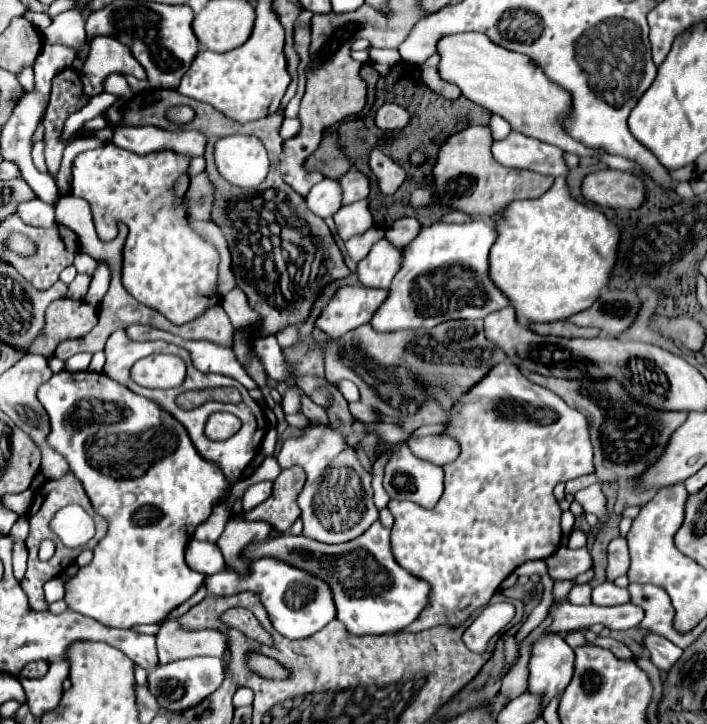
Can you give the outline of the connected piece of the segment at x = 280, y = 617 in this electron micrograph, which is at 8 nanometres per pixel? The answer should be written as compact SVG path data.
M277 559L253 561L247 573L221 571L217 575L209 575L205 579L205 585L207 585L207 591L213 595L237 595L243 591L257 593L261 597L263 607L269 613L271 625L275 627L277 633L281 633L287 639L309 637L317 633L321 627L325 627L325 623L335 619L335 607L329 595L329 587L325 587L321 579Z

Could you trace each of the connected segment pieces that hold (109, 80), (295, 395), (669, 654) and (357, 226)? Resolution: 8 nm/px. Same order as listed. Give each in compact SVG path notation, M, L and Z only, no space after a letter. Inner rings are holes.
M109 75L103 81L105 81L103 83L103 91L115 93L115 95L123 97L125 101L129 101L133 97L133 93L131 93L131 89L129 89L129 85L127 85L127 81L125 81L123 75Z
M291 385L291 391L287 391L285 397L283 397L283 409L285 409L287 415L289 415L289 413L297 413L297 411L301 409L301 397L303 397L303 395L305 395L305 393L301 391L301 387Z
M647 633L643 637L643 645L651 653L651 661L661 671L667 671L681 657L681 651L683 651L675 643L671 643L669 639L665 639L665 637L657 635L657 633Z
M367 199L341 207L341 209L333 215L333 219L335 219L337 235L339 235L343 241L347 241L351 235L363 233L363 231L367 231L369 227L373 227L373 217L371 217Z

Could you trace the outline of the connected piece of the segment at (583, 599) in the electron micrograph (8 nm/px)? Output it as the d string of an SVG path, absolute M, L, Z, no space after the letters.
M575 585L569 593L569 601L575 605L591 605L591 587L589 585Z

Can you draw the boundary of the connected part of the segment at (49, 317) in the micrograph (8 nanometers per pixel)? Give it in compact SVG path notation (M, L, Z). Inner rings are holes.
M64 297L52 302L47 308L45 314L45 325L41 332L41 337L37 337L37 341L33 341L31 351L39 351L41 355L49 357L53 355L57 347L57 343L69 339L69 337L81 337L85 335L89 329L93 329L98 321L97 308L85 301L75 301Z

